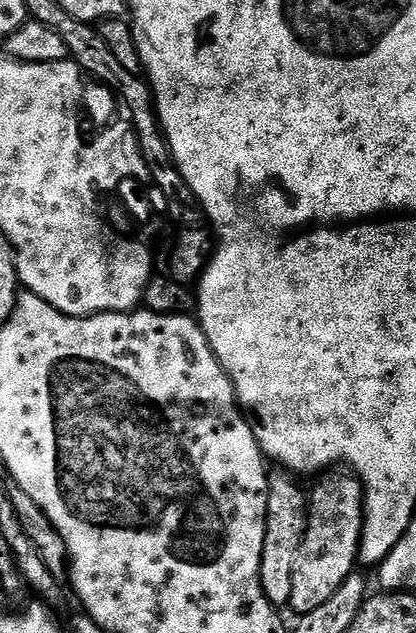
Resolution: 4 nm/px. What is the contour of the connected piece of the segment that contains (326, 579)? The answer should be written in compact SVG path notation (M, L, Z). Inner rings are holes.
M329 471L321 479L313 493L311 489L308 494L309 521L305 524L303 543L299 543L299 551L295 554L295 575L291 575L288 608L294 609L297 615L323 607L323 603L327 603L327 599L331 599L331 595L335 595L335 591L339 591L339 587L343 587L345 580L355 572L361 551L361 528L365 526L365 488L361 486L360 477L349 471Z

